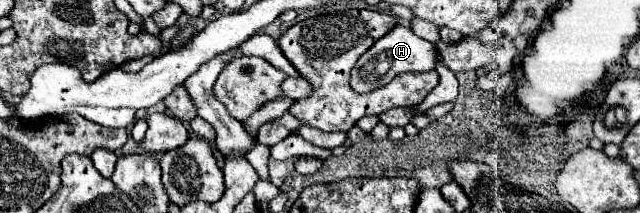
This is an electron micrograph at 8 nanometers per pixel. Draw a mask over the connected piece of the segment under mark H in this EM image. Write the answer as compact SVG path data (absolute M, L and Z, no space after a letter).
M395 26L389 34L379 38L373 48L369 48L351 70L351 88L359 94L373 92L385 84L389 84L401 72L427 72L435 68L435 46L423 38L419 38L411 28Z

